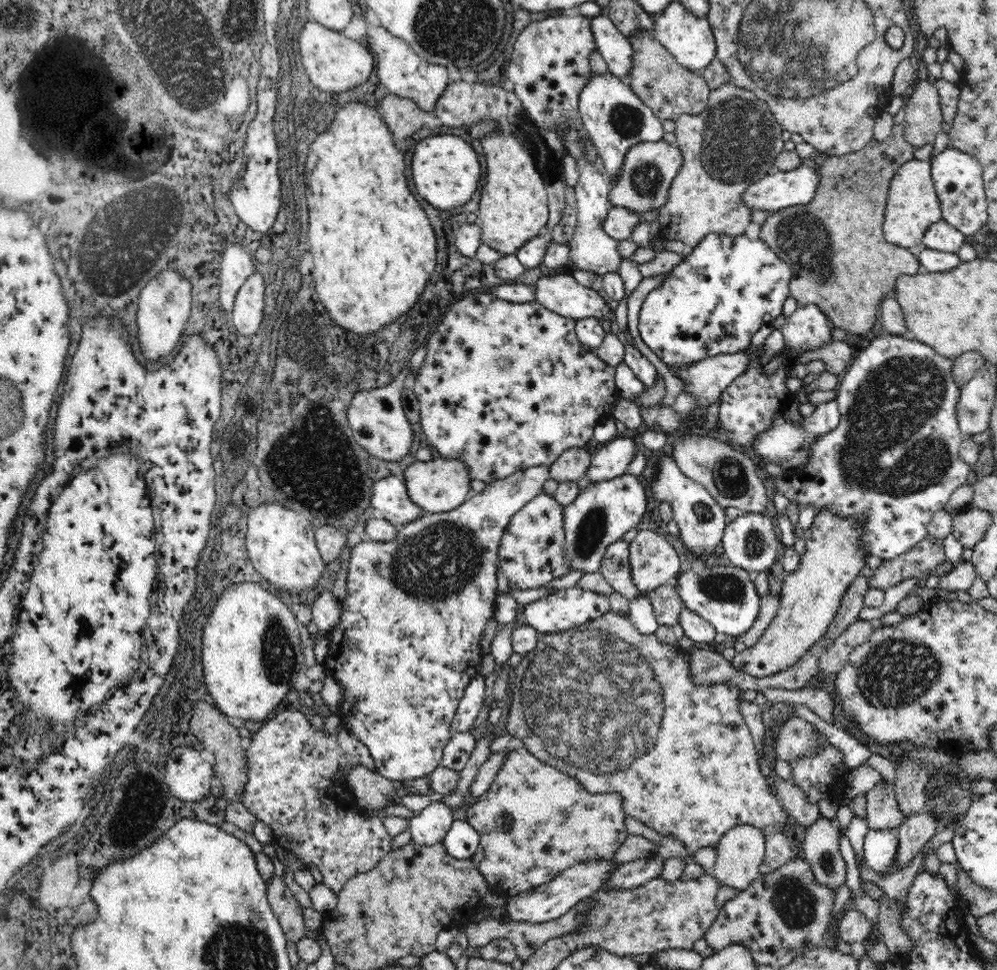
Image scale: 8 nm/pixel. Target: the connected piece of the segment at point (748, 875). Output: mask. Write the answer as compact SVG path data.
M748 824L732 828L718 842L718 858L710 874L720 882L720 886L728 886L744 892L754 880L760 878L760 864L764 862L764 852L766 852L764 846L766 846L766 838L762 830L752 828Z

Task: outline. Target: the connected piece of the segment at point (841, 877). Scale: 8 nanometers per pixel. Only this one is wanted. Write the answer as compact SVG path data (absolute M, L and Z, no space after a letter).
M818 818L806 828L806 838L802 842L804 860L812 866L816 882L834 892L848 882L846 862L840 856L840 838L840 830L830 818Z

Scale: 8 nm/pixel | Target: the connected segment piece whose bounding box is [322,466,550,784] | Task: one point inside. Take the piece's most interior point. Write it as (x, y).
(407, 646)

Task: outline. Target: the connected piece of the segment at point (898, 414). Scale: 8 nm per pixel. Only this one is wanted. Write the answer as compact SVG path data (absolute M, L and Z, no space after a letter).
M890 334L890 336L878 336L870 342L868 348L864 348L852 362L852 366L848 368L848 372L844 374L844 380L840 382L840 388L838 388L838 396L836 396L836 402L838 402L838 408L840 408L840 426L836 430L832 430L830 434L826 436L818 436L814 440L814 446L810 450L810 462L798 470L788 470L784 472L778 480L768 476L768 482L774 484L774 492L786 496L792 502L798 502L800 504L800 510L808 504L816 506L816 514L824 508L832 508L836 510L842 518L848 518L848 520L858 520L860 526L864 528L864 536L862 536L862 546L864 546L864 552L872 554L872 556L878 556L882 560L892 560L896 556L902 556L906 554L908 550L916 548L918 542L922 542L924 538L928 538L928 524L934 520L936 514L940 514L952 492L960 486L966 486L968 484L968 474L970 474L970 466L960 458L960 444L964 442L964 434L960 432L960 426L958 426L958 404L960 404L960 390L962 386L956 384L956 378L952 376L952 366L954 366L954 360L948 360L944 356L940 356L934 348L930 348L928 344L924 342L918 342L918 340L912 340L908 336L896 336L896 334Z

